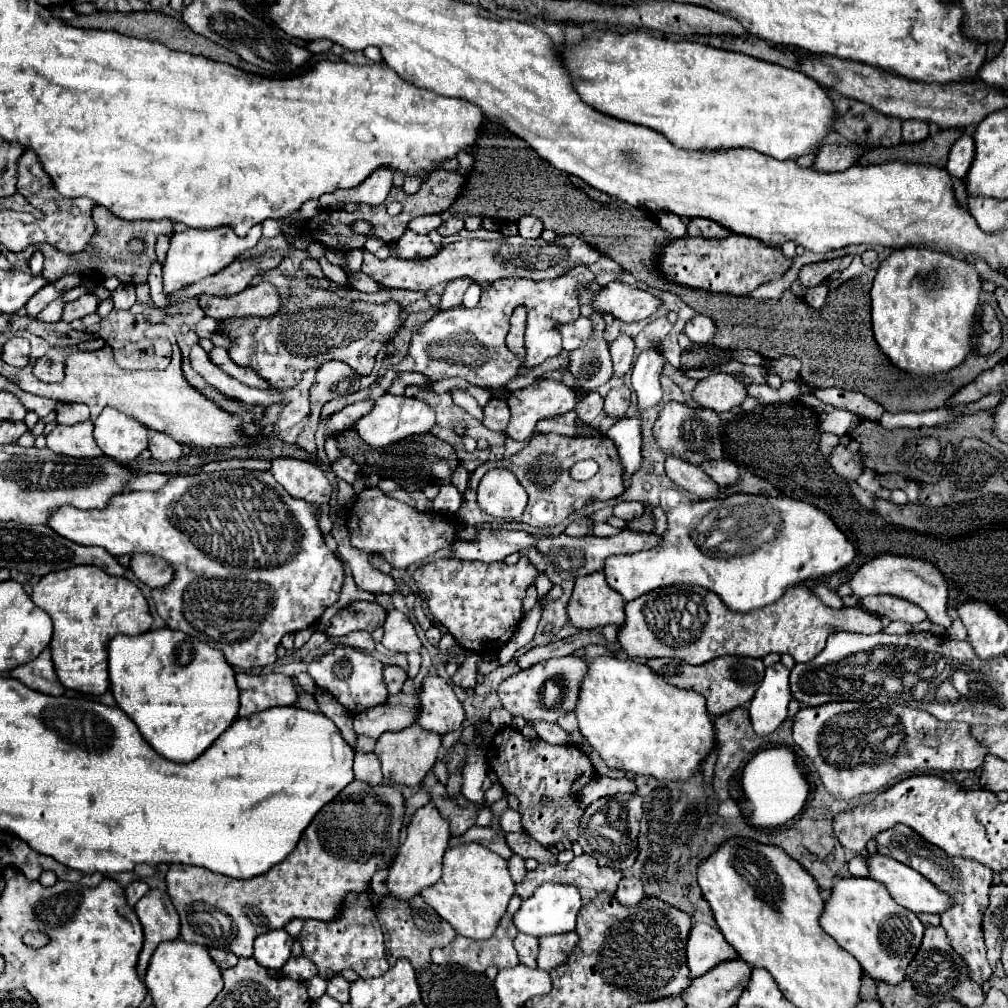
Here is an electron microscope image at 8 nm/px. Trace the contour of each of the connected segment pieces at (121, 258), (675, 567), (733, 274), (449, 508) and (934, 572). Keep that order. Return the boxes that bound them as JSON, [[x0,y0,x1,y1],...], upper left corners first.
[[31,210,173,284],[603,496,855,612],[659,234,791,296],[433,484,461,516],[849,554,953,628]]

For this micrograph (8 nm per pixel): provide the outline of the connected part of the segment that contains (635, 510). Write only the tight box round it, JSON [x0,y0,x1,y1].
[613,502,643,520]

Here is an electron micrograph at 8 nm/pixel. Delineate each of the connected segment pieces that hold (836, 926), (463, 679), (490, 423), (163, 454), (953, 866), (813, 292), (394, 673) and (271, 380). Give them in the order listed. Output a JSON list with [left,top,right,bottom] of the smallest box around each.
[[819,878,925,986],[451,654,479,690],[483,398,509,430],[149,432,183,462],[875,826,993,984],[805,284,829,310],[383,666,407,694],[217,280,403,390]]

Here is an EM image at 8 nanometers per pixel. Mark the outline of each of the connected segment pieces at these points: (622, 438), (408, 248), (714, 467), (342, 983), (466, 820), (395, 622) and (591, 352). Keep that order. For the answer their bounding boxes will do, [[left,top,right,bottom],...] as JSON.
[[607,418,641,482],[391,230,439,260],[701,460,739,488],[327,976,349,1004],[423,772,477,836],[381,610,421,652],[567,312,613,392]]

